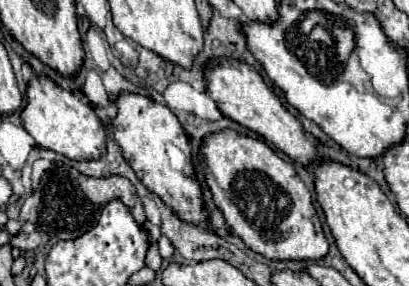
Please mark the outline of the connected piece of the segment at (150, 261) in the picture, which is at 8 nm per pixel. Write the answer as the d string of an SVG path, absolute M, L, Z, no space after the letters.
M154 242L148 250L148 256L146 256L146 266L150 266L152 270L160 270L162 266L162 256L158 252L158 242Z

